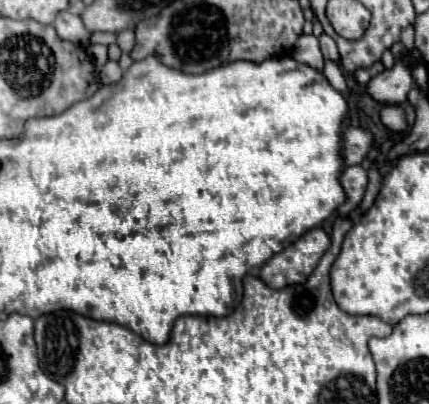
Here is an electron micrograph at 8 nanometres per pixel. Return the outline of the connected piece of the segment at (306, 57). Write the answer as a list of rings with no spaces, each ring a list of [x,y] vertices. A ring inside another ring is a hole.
[[[301,35],[297,39],[297,45],[293,49],[293,57],[305,65],[311,65],[315,69],[323,69],[323,53],[319,47],[319,39],[315,35]]]

